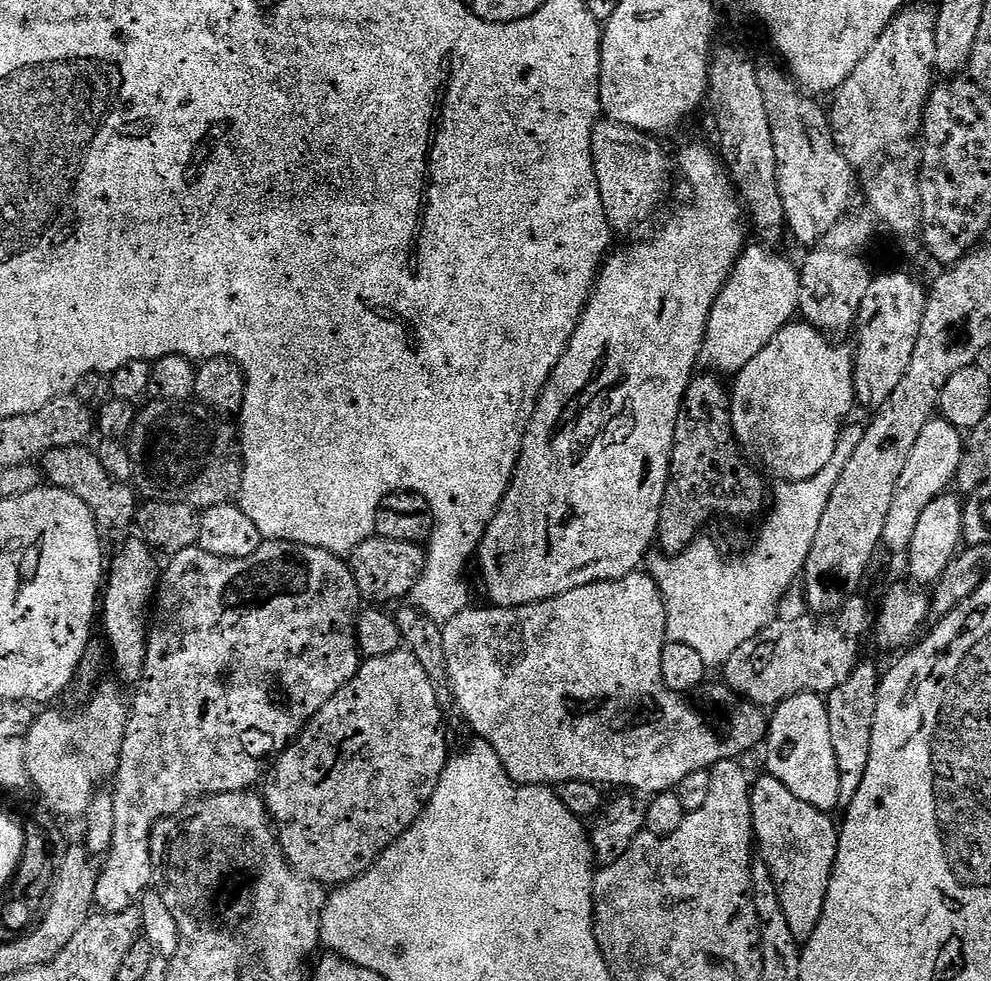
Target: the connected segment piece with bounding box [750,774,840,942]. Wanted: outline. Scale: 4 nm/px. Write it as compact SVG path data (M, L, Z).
M764 774L761 775L760 781L751 785L752 791L752 831L754 833L755 843L758 845L758 852L763 859L768 862L768 869L772 871L774 878L774 886L778 890L778 898L782 902L782 910L786 910L786 922L790 922L790 930L794 930L797 941L806 942L814 934L814 930L818 926L818 922L822 916L824 903L826 902L826 894L828 893L828 883L832 877L832 867L836 861L836 851L838 850L838 842L840 841L840 833L838 831L837 821L832 821L833 817L827 812L820 812L814 806L810 806L806 802L802 802L802 798L794 798L794 794L790 794L790 790L786 790L786 786L782 786L782 782L778 782L778 778Z

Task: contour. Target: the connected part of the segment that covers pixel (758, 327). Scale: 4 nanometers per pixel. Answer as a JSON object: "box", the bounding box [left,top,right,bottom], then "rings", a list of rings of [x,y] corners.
{"box":[698,245,800,376],"rings":[[[747,245],[736,265],[733,268],[729,280],[721,288],[712,304],[708,315],[707,328],[704,334],[703,346],[698,359],[699,365],[707,371],[721,374],[724,372],[729,376],[735,375],[746,367],[750,361],[762,352],[778,334],[780,329],[791,323],[800,305],[800,274],[799,269],[784,258],[772,256],[765,245]]]}

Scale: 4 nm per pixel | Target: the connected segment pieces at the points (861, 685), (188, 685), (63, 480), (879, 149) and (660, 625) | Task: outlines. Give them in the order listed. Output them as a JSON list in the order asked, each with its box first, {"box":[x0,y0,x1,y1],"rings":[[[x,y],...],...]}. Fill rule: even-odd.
[{"box":[826,662,881,802],"rings":[[[860,662],[852,669],[852,673],[826,696],[830,718],[830,742],[834,742],[834,758],[838,758],[840,799],[844,802],[852,800],[854,794],[858,794],[868,769],[881,679],[881,669],[878,670],[872,664]]]},{"box":[95,540,362,904],"rings":[[[269,540],[261,543],[260,548],[254,554],[250,554],[250,558],[242,558],[241,560],[227,560],[226,558],[218,558],[214,554],[206,554],[200,547],[187,548],[181,552],[175,553],[171,557],[172,560],[168,564],[168,569],[163,569],[162,579],[159,581],[158,591],[155,594],[154,599],[154,615],[150,620],[150,627],[148,630],[148,649],[146,650],[145,656],[145,668],[144,673],[141,675],[139,683],[135,685],[134,691],[136,691],[136,697],[131,697],[130,700],[130,711],[128,714],[128,725],[126,726],[126,738],[122,742],[122,750],[120,751],[120,765],[116,767],[114,773],[114,779],[116,779],[116,789],[111,789],[111,796],[114,804],[114,834],[113,842],[110,845],[106,859],[108,861],[104,864],[104,869],[100,872],[100,877],[95,877],[95,883],[97,889],[100,891],[100,900],[108,904],[112,900],[112,896],[136,896],[139,897],[141,894],[147,893],[149,890],[148,883],[152,880],[152,859],[154,859],[154,853],[150,847],[149,840],[152,835],[152,828],[157,823],[163,821],[165,818],[176,818],[176,815],[187,806],[188,800],[193,802],[199,801],[201,798],[206,796],[213,796],[219,792],[244,792],[248,790],[248,787],[255,782],[256,779],[259,781],[260,776],[260,764],[259,760],[264,760],[275,757],[277,754],[284,751],[301,732],[304,731],[304,727],[316,717],[318,710],[322,710],[322,706],[326,706],[326,702],[330,702],[330,698],[334,698],[334,694],[338,694],[338,690],[342,690],[342,686],[346,686],[350,683],[353,678],[356,677],[356,671],[360,669],[362,663],[362,653],[356,646],[356,622],[358,619],[358,613],[362,608],[362,597],[360,591],[356,588],[356,579],[352,576],[352,569],[341,557],[337,556],[334,552],[327,552],[321,548],[311,548],[310,546],[302,546],[301,544],[287,544],[285,540]]]},{"box":[38,445,138,533],"rings":[[[87,445],[54,448],[39,458],[38,466],[41,475],[53,487],[66,489],[82,498],[82,502],[90,506],[96,525],[105,533],[133,527],[138,507],[137,493],[127,483],[110,477],[99,455],[93,449],[88,449]]]},{"box":[830,6,938,170],"rings":[[[905,6],[904,9],[895,16],[890,22],[890,26],[886,26],[886,30],[878,38],[878,42],[874,42],[874,46],[870,50],[870,54],[866,54],[866,58],[862,58],[862,62],[858,62],[858,66],[854,70],[854,74],[850,74],[850,78],[846,78],[844,85],[835,93],[832,108],[830,107],[830,123],[832,125],[832,136],[836,139],[836,145],[841,154],[846,158],[846,162],[850,162],[853,169],[861,170],[867,166],[871,160],[879,158],[883,152],[891,150],[895,144],[900,144],[908,136],[908,127],[912,123],[919,121],[924,115],[924,106],[928,102],[929,96],[932,95],[934,87],[934,79],[932,75],[937,75],[938,69],[936,66],[936,12],[928,8],[912,8],[912,6]]]},{"box":[442,570,766,794],"rings":[[[637,570],[624,576],[621,580],[603,580],[597,584],[587,584],[581,588],[570,590],[561,596],[555,596],[549,600],[543,600],[540,604],[523,604],[517,608],[497,608],[495,606],[487,606],[488,608],[475,608],[469,606],[463,608],[458,614],[454,614],[454,618],[450,618],[442,626],[442,642],[446,646],[446,666],[448,667],[448,683],[452,686],[452,698],[455,707],[460,707],[460,712],[464,715],[464,720],[477,732],[479,739],[485,744],[489,744],[494,750],[494,754],[498,756],[502,762],[502,766],[506,770],[508,777],[516,784],[538,784],[541,786],[557,786],[562,783],[579,782],[579,784],[595,784],[597,786],[605,786],[604,784],[617,784],[620,788],[633,788],[636,792],[648,792],[647,794],[655,794],[657,792],[671,792],[679,789],[682,778],[686,778],[690,774],[701,770],[710,770],[720,760],[731,760],[733,758],[743,757],[743,752],[748,752],[756,743],[763,741],[766,736],[766,716],[761,709],[756,705],[747,702],[741,702],[739,699],[731,698],[720,708],[720,713],[716,716],[716,721],[711,724],[702,713],[696,708],[691,708],[687,704],[685,697],[679,692],[671,692],[664,683],[660,680],[660,649],[664,647],[668,640],[667,634],[667,618],[666,606],[663,602],[663,594],[660,593],[660,588],[656,584],[656,579],[652,577],[647,571]]]}]

